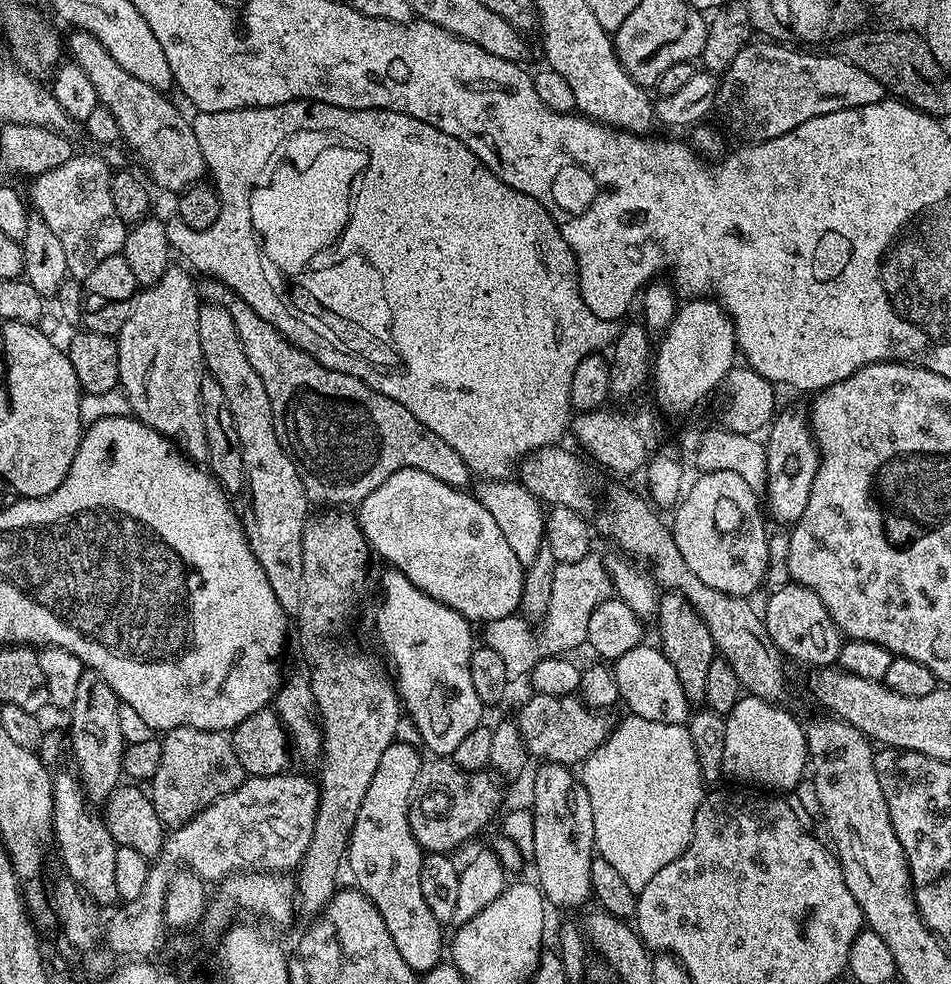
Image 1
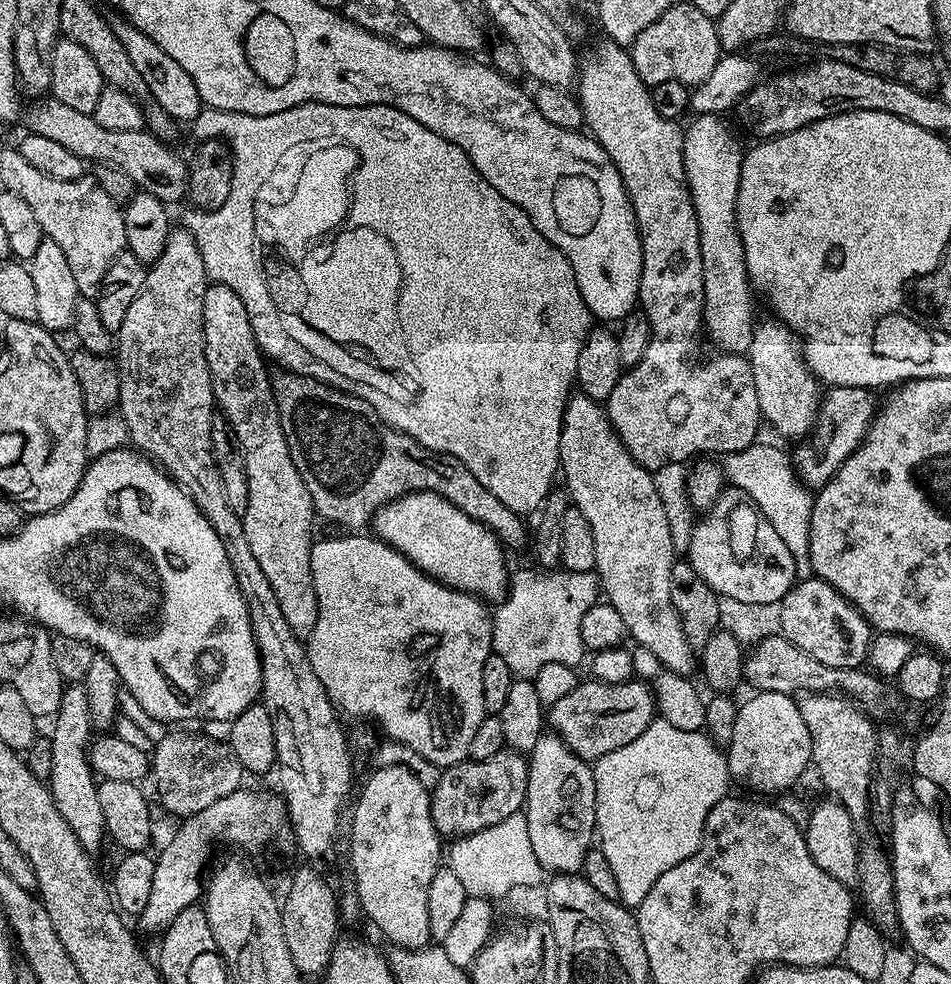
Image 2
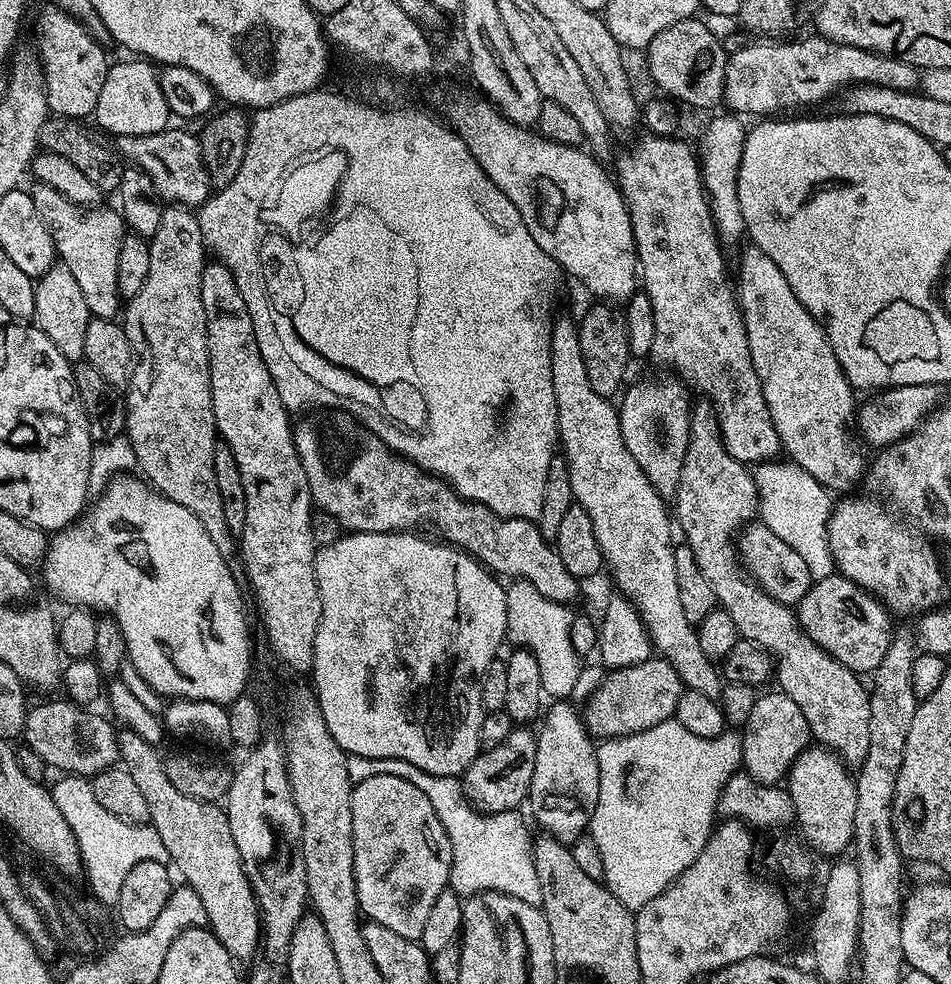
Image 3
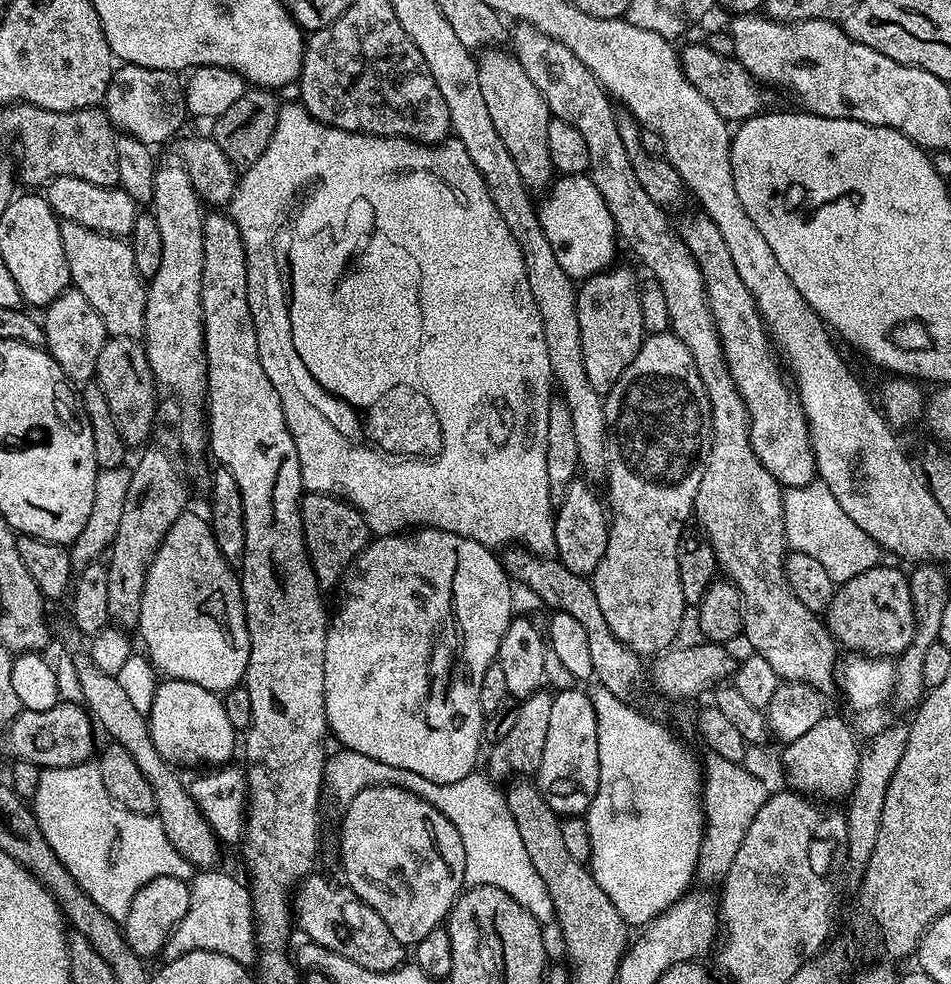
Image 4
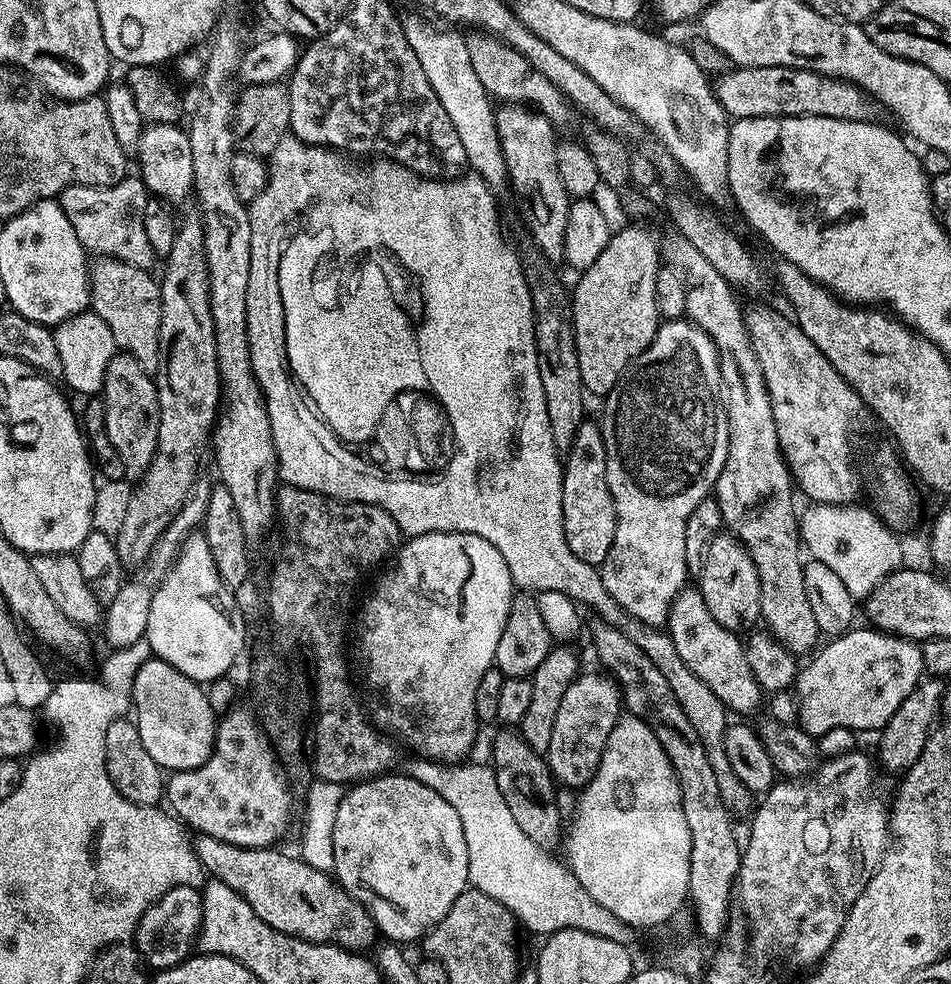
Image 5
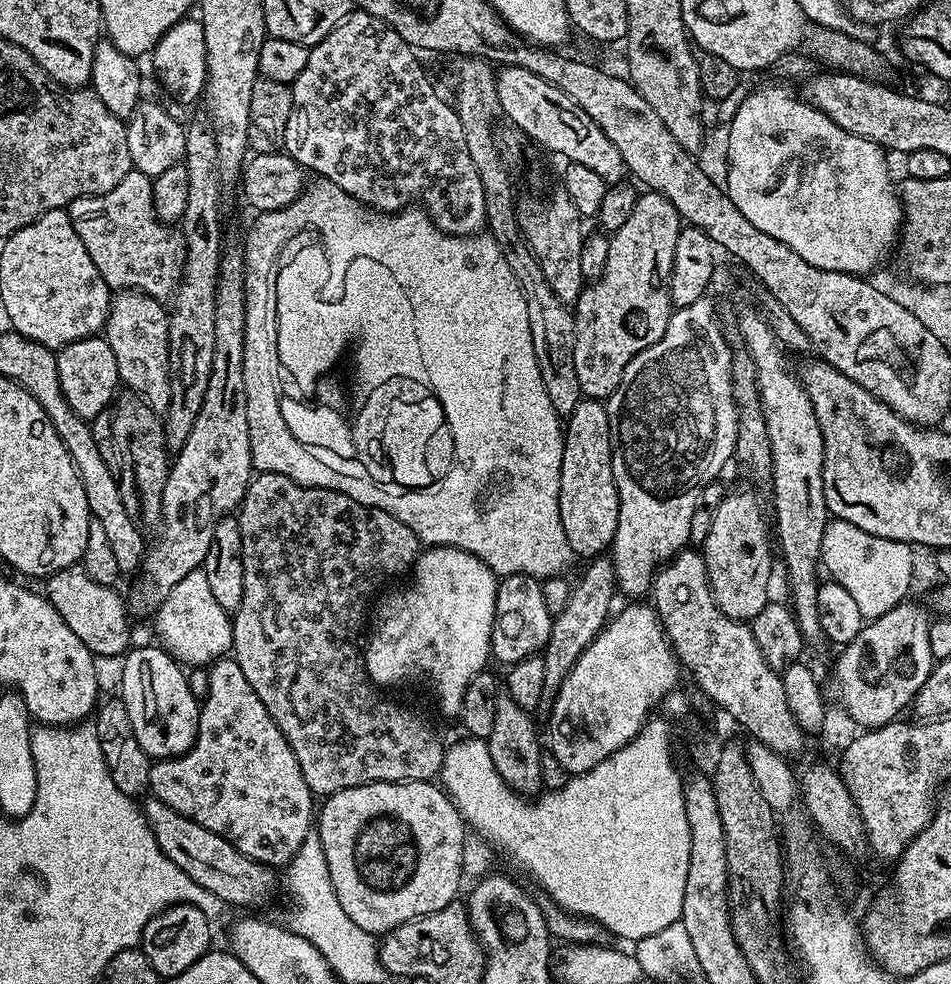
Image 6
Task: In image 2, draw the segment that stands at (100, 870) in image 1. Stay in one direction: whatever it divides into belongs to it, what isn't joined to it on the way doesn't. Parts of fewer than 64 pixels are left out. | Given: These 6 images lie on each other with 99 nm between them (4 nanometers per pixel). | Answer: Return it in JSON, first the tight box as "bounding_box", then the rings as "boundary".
{"bounding_box":[50,682,106,854],"boundary":[[[72,682],[65,687],[54,723],[56,725],[53,726],[52,732],[50,731],[54,750],[54,770],[50,777],[50,791],[58,806],[58,814],[66,818],[70,830],[74,830],[81,847],[86,853],[95,854],[94,852],[103,846],[104,840],[106,844],[106,829],[102,818],[102,805],[98,802],[96,789],[98,780],[93,773],[92,763],[88,761],[88,749],[94,725],[90,718],[90,702],[86,702],[83,683]]]}

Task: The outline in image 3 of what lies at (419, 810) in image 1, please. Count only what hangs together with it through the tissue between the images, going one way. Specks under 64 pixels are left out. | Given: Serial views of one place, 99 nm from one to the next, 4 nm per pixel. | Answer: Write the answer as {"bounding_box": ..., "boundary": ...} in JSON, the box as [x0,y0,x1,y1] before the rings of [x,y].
{"bounding_box":[462,726,536,812],"boundary":[[[528,726],[513,727],[510,738],[494,750],[483,750],[470,762],[462,774],[464,797],[478,812],[514,812],[528,798],[530,782],[534,778],[534,754],[536,753],[536,732]]]}

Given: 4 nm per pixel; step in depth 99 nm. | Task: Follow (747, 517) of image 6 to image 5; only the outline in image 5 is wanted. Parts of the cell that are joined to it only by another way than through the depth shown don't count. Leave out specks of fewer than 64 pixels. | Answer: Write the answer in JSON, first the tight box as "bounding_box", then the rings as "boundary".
{"bounding_box":[698,534,762,634],"boundary":[[[721,534],[709,540],[708,553],[704,556],[704,565],[698,574],[698,580],[700,593],[706,602],[706,610],[710,610],[710,615],[721,626],[726,626],[726,630],[744,634],[761,623],[762,590],[758,570],[750,558],[748,549],[735,536]]]}

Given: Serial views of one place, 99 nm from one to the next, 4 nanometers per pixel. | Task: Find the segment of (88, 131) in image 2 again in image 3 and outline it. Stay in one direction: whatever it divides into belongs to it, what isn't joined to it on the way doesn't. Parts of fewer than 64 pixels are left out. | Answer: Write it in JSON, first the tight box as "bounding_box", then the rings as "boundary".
{"bounding_box":[114,126,214,210],"boundary":[[[169,126],[158,134],[115,137],[114,147],[131,167],[141,168],[150,177],[156,196],[161,201],[168,200],[164,202],[169,205],[196,210],[213,195],[214,189],[200,156],[200,142],[193,133],[191,136],[180,128]]]}

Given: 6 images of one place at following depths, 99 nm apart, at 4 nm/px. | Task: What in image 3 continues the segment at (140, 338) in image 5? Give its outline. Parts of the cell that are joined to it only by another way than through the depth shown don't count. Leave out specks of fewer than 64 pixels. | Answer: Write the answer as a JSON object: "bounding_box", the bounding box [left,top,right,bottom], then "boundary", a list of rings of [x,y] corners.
{"bounding_box":[30,183,126,320],"boundary":[[[33,183],[30,191],[34,198],[34,206],[38,206],[38,214],[42,214],[42,222],[46,222],[46,226],[52,232],[59,263],[64,264],[66,270],[70,270],[70,274],[74,274],[74,282],[78,282],[79,288],[82,289],[82,298],[86,298],[89,313],[98,318],[116,320],[122,312],[122,297],[118,290],[118,250],[122,250],[122,242],[126,235],[124,217],[115,207],[104,208],[105,206],[70,202],[70,198],[58,194],[58,190],[45,184]]]}

